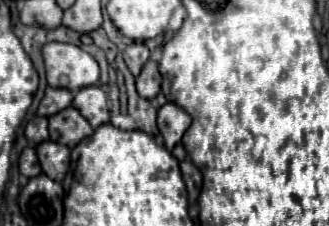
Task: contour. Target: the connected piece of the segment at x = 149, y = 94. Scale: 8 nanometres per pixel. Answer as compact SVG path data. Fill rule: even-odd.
M147 61L141 75L137 77L137 91L143 99L155 99L161 93L161 73L155 61Z

